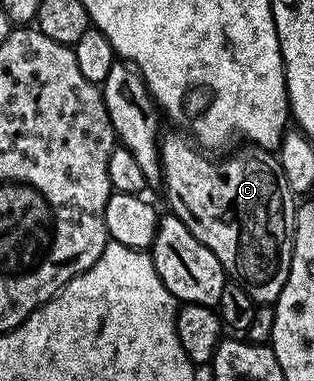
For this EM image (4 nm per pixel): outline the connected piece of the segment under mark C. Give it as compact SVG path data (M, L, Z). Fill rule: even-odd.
M165 137L160 143L162 187L164 186L164 194L168 197L167 209L177 214L182 224L186 224L186 228L190 228L190 232L194 232L194 236L198 236L198 240L202 240L202 244L206 244L206 248L218 256L225 275L239 282L240 287L256 303L274 304L290 276L298 205L297 195L293 194L282 172L279 157L271 150L248 144L240 148L244 150L221 162L211 162L207 153L197 149L187 137L184 138Z

